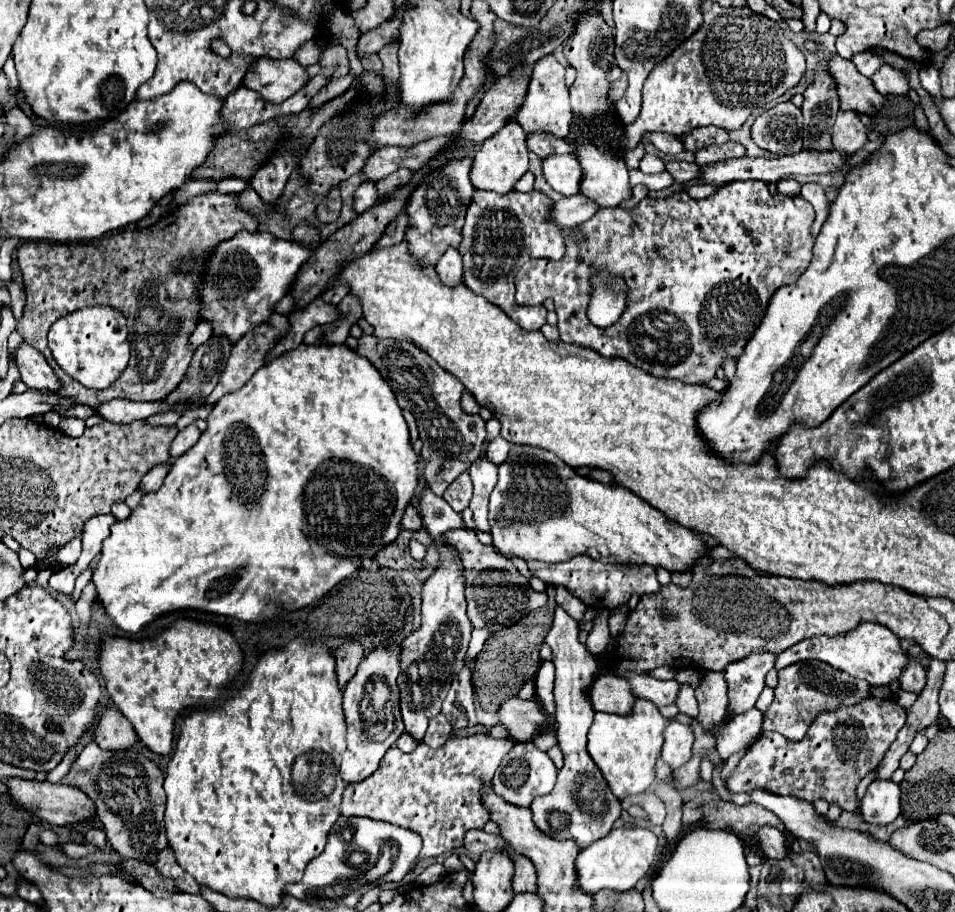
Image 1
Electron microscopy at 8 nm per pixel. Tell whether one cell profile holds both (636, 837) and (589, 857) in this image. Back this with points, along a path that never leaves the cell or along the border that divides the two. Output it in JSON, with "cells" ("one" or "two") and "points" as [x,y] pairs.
{"cells":"one","points":[[613,840]]}

